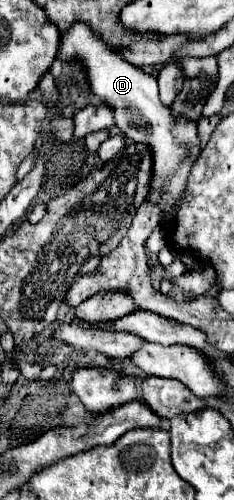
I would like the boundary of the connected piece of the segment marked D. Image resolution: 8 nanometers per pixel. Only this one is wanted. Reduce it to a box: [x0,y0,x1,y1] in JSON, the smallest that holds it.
[59,22,199,234]

